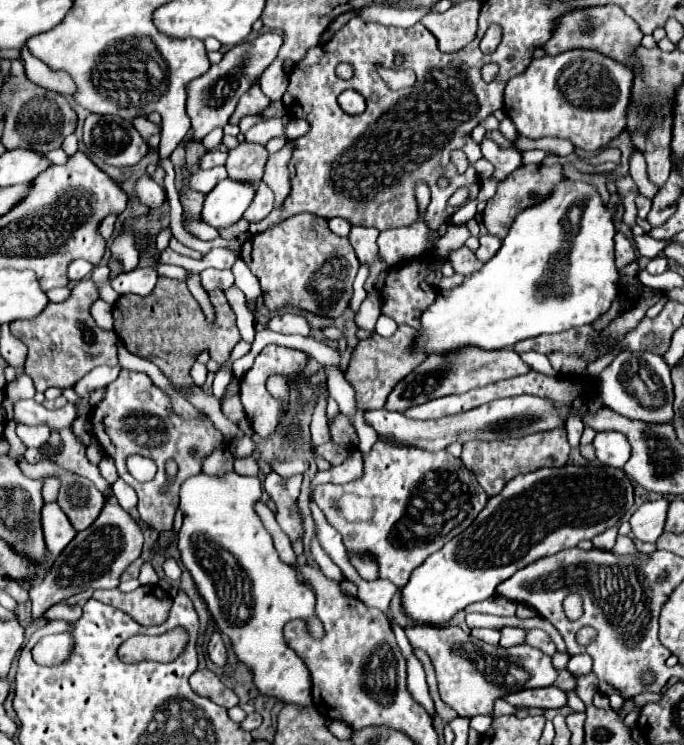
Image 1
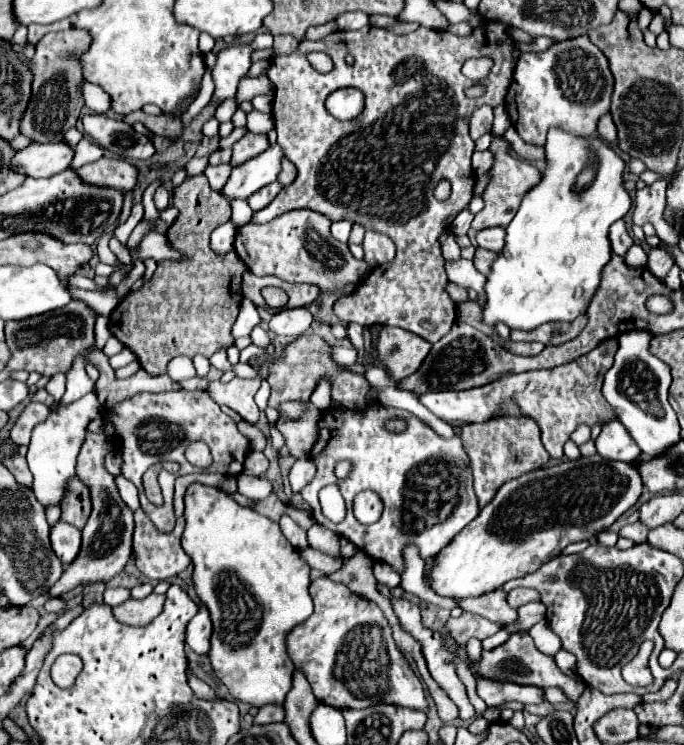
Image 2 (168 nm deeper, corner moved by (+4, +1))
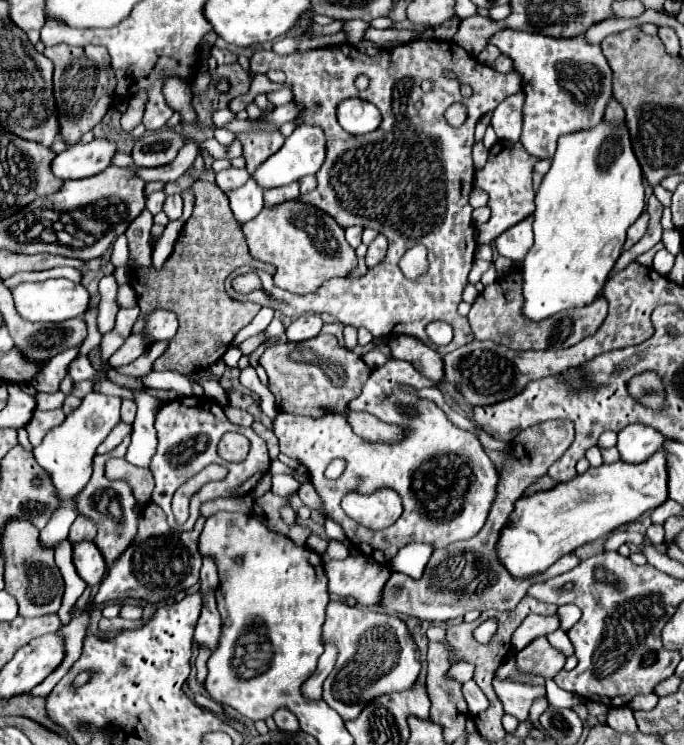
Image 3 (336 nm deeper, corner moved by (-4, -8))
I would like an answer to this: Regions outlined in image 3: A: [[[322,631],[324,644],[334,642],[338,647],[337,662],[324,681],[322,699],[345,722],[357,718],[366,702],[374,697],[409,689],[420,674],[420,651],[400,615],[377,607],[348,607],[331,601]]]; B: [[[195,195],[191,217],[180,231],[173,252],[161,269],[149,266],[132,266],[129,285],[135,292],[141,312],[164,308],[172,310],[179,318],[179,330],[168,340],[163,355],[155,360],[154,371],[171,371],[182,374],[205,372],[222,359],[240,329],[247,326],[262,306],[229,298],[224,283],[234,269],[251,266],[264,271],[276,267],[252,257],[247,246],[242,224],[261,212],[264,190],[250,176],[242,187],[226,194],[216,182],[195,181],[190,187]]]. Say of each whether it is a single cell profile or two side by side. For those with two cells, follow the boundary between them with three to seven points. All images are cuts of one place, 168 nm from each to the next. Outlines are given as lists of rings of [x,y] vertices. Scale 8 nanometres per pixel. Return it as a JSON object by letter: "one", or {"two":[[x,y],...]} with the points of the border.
{"A":"one","B":{"two":[[226,194],[230,209],[241,224]]}}

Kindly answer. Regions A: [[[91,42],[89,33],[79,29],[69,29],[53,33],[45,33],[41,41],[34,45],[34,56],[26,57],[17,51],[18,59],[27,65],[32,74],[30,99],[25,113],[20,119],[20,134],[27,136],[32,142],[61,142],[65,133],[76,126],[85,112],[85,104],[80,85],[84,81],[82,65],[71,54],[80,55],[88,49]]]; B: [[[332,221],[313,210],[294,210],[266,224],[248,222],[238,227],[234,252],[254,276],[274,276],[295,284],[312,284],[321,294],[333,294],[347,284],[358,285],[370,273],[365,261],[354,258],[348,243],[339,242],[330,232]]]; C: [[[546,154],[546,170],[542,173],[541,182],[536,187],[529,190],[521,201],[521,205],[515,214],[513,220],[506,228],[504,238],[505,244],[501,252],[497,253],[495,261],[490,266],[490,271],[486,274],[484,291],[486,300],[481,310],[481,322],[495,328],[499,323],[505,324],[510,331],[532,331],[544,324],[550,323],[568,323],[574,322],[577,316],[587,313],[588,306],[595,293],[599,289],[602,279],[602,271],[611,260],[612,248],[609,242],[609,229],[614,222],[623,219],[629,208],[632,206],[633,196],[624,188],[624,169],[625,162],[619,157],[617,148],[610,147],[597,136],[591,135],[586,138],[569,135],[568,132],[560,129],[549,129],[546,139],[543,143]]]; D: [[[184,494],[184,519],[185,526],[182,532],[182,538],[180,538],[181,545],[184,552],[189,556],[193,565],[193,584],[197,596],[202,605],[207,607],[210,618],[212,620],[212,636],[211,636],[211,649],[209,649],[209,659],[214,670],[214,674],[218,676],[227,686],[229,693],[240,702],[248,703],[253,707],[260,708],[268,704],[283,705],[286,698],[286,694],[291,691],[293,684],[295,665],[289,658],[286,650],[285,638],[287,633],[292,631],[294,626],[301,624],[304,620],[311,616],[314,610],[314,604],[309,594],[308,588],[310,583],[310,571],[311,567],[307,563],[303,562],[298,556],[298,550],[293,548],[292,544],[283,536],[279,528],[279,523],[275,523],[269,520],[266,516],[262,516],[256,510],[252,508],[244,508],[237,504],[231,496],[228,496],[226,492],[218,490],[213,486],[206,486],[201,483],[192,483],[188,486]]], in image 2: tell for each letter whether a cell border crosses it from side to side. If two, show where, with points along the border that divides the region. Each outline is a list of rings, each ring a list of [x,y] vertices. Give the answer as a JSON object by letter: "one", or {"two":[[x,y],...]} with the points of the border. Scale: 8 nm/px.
{"A":"one","B":"one","C":"one","D":"one"}

